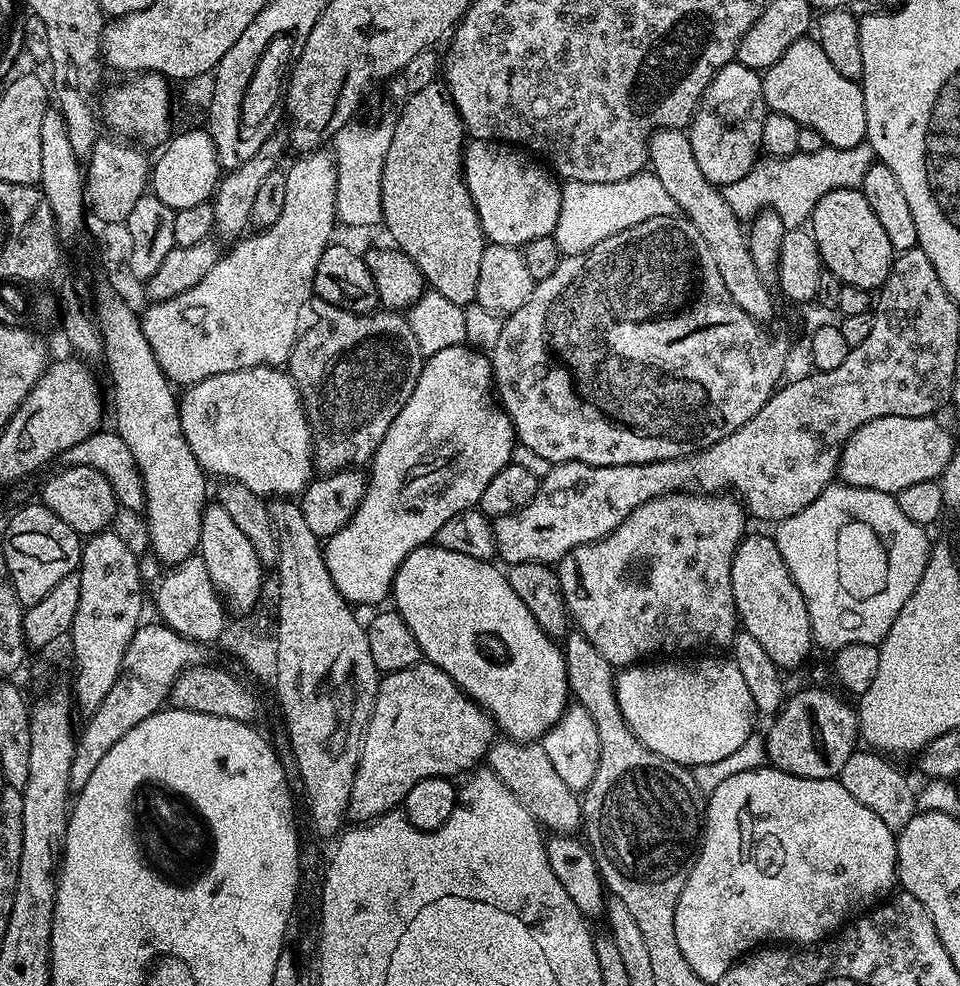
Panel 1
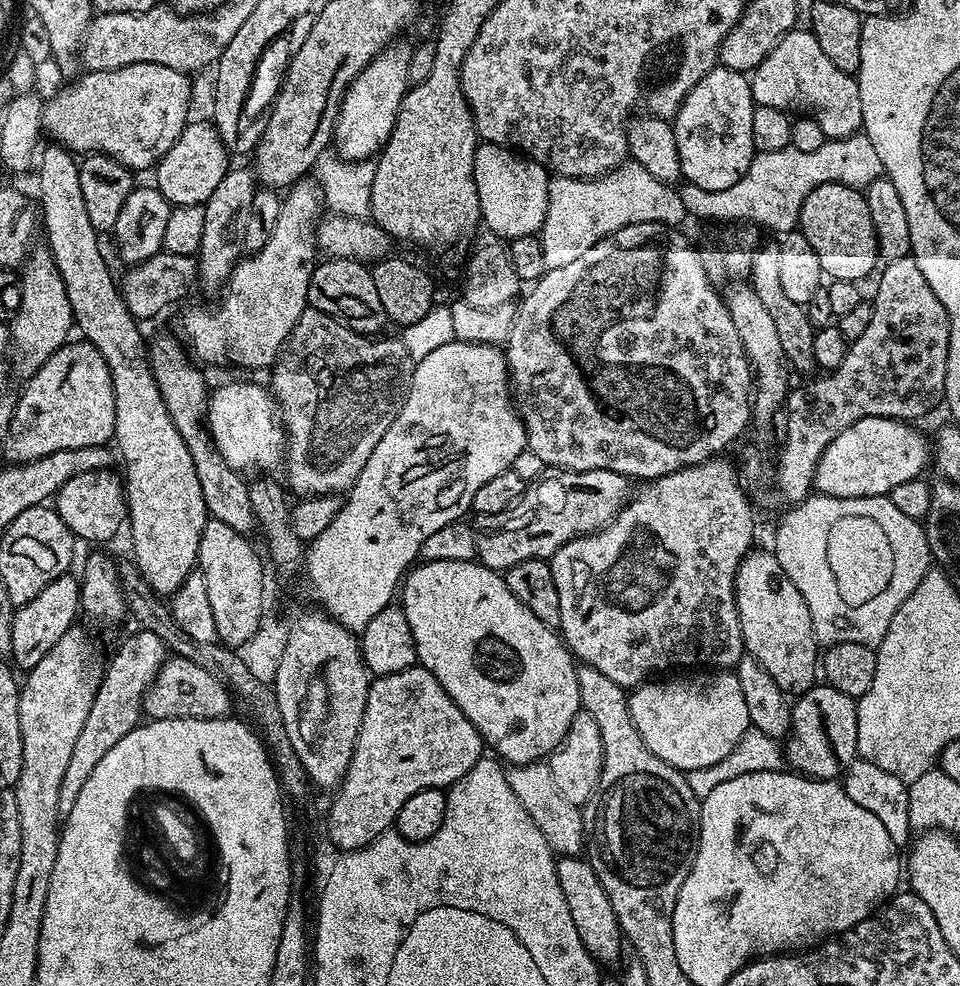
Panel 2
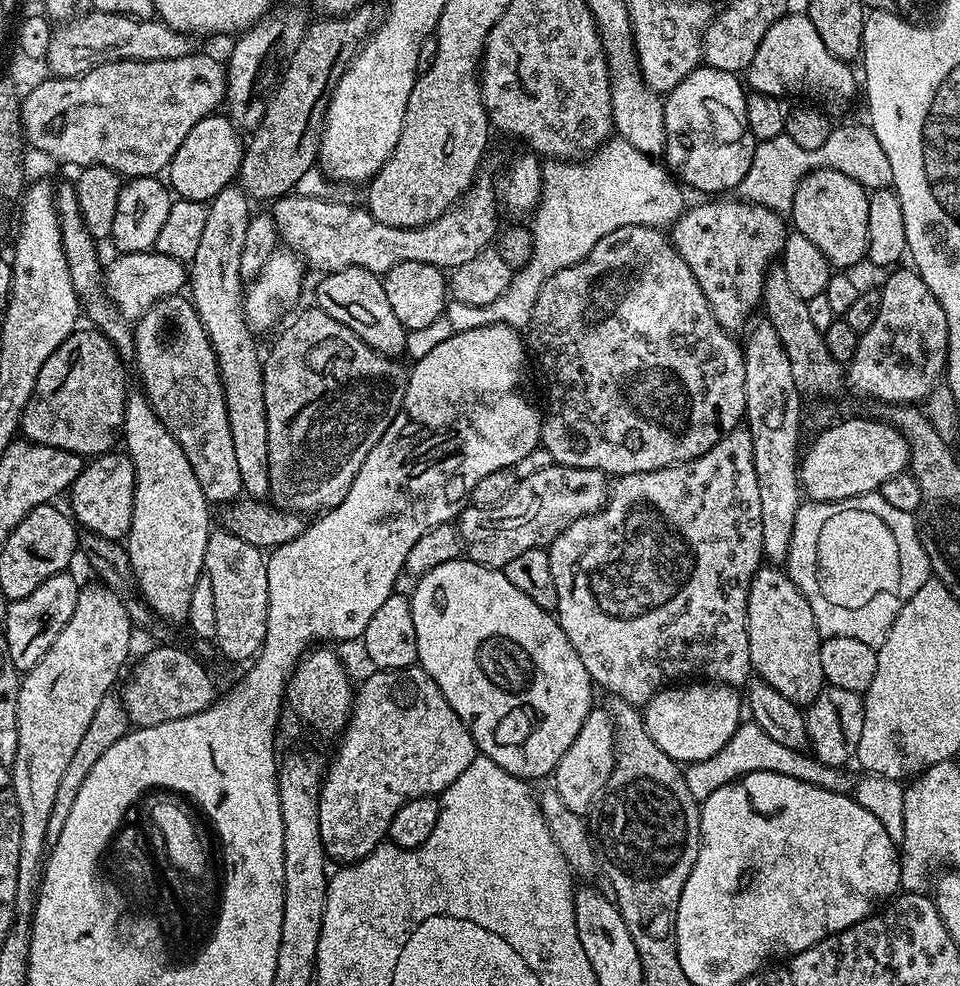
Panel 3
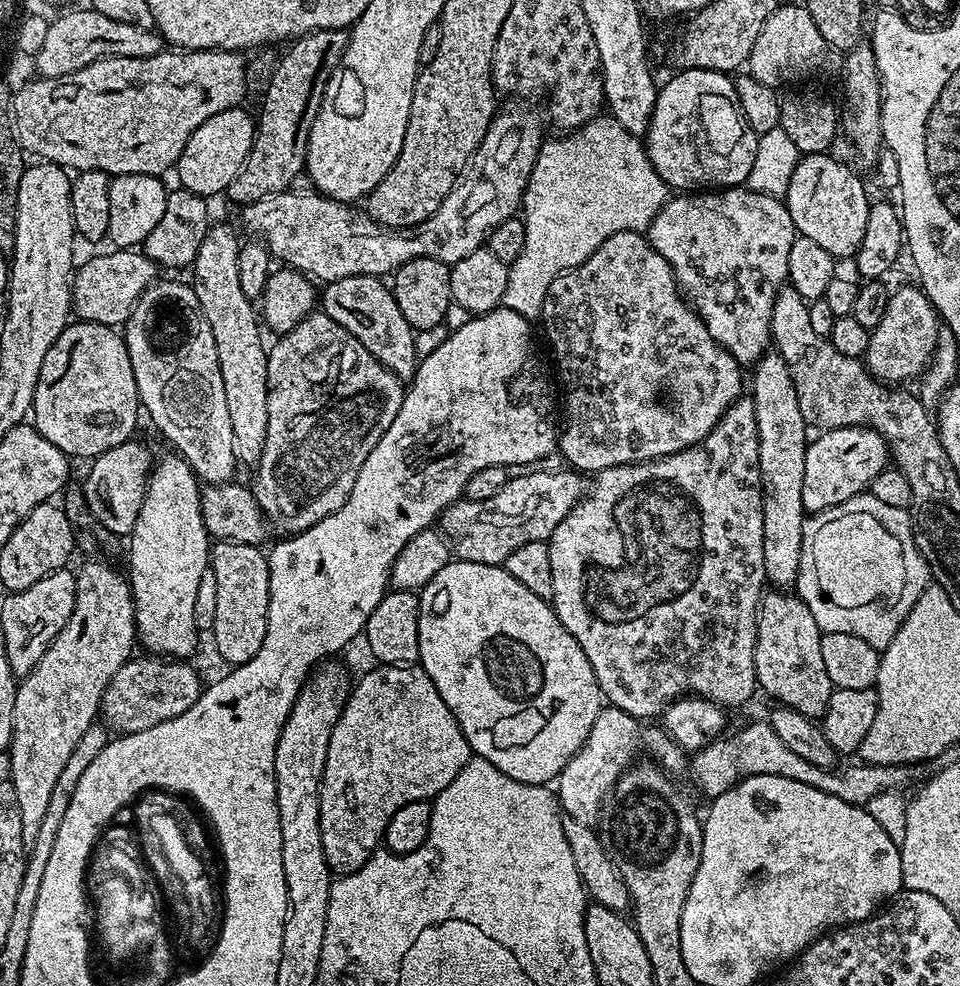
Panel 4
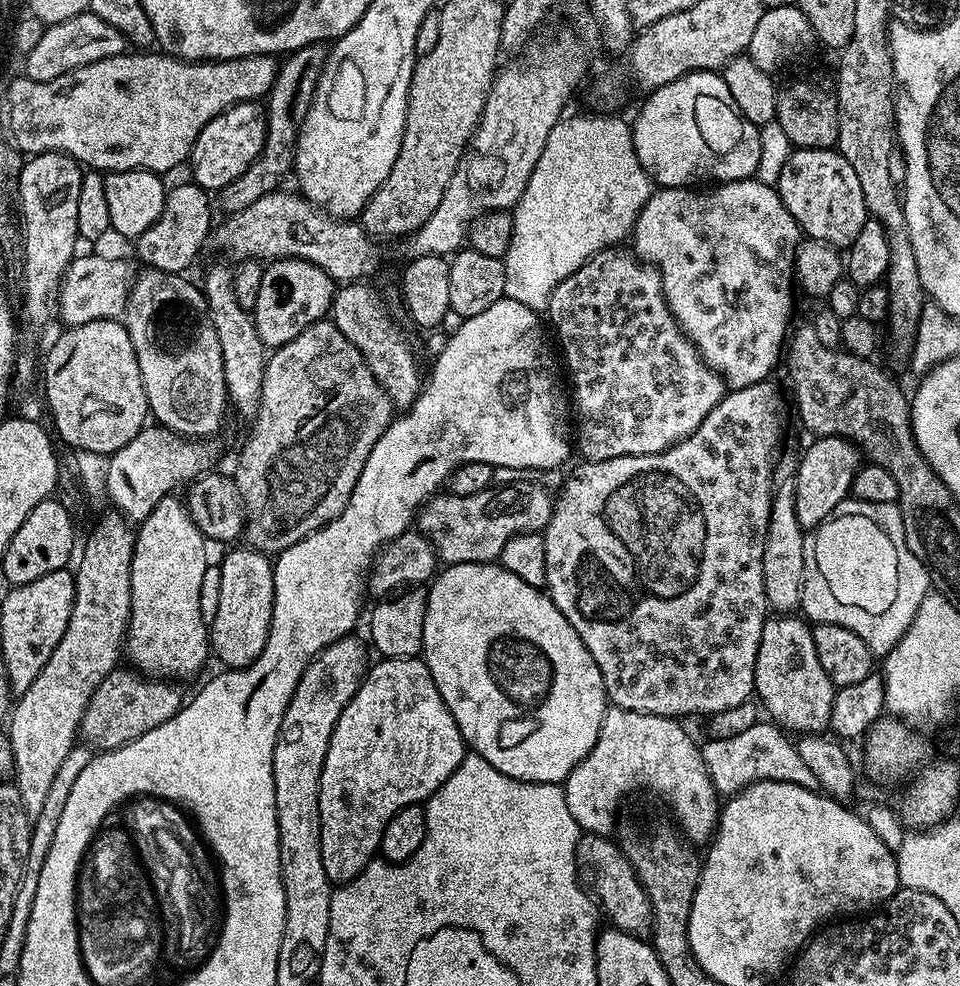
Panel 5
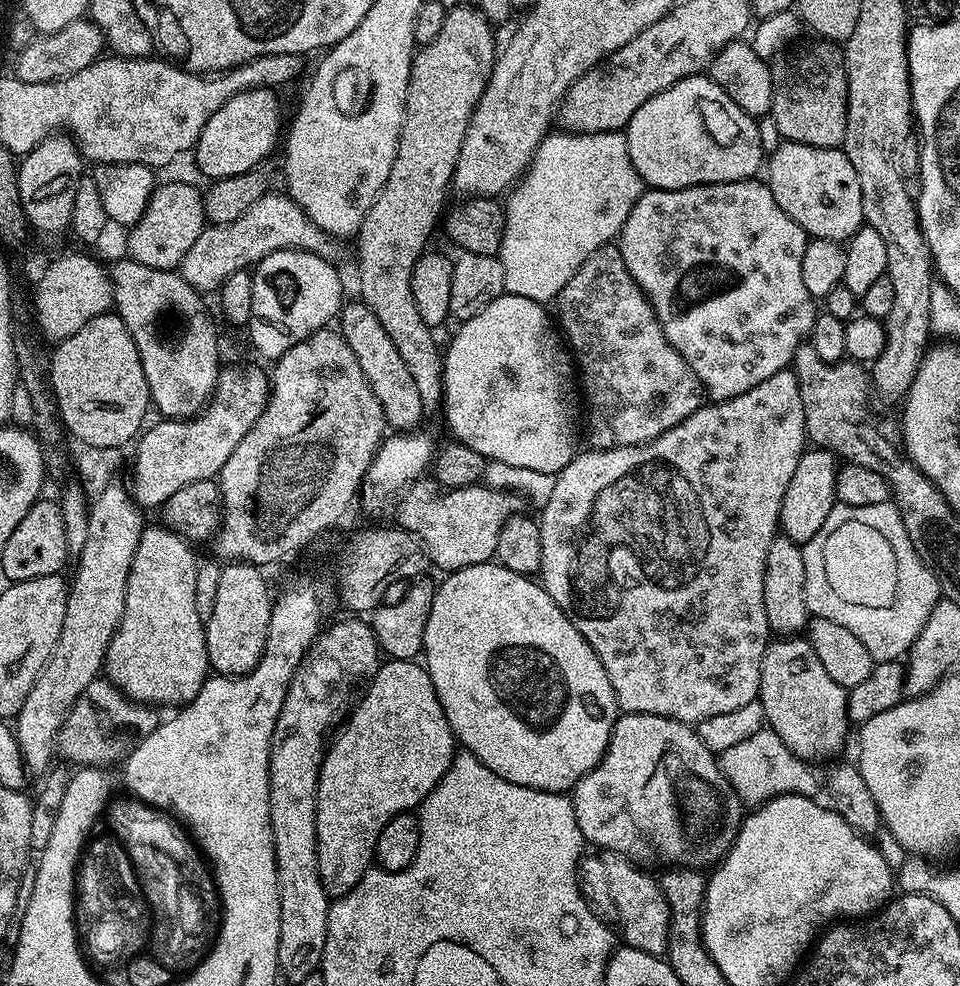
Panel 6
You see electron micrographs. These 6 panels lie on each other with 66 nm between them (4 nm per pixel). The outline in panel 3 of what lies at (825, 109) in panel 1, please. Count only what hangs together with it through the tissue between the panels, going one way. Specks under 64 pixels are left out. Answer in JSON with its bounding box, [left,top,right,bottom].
[746,12,858,104]

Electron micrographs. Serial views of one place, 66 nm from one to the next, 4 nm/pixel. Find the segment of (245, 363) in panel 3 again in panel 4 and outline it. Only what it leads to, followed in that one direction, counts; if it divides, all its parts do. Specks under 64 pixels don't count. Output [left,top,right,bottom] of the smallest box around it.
[190,223,268,466]

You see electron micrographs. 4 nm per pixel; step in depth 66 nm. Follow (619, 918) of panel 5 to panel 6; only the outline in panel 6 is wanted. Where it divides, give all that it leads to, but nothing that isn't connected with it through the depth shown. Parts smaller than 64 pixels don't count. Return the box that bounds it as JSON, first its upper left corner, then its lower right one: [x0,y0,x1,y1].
[605,851,669,955]

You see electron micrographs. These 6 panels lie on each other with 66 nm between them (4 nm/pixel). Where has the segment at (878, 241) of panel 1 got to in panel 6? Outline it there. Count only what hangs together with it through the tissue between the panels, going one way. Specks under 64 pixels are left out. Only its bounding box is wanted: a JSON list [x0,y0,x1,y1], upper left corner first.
[766,140,864,242]

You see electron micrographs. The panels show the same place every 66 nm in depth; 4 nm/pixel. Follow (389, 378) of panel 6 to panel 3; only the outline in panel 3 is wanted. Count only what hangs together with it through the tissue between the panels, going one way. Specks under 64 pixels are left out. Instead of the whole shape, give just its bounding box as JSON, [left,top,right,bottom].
[315,268,408,358]

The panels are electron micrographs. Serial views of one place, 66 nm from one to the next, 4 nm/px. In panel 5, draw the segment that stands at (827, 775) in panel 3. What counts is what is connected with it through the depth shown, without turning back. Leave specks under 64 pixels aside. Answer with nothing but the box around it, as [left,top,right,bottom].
[700,702,820,794]

